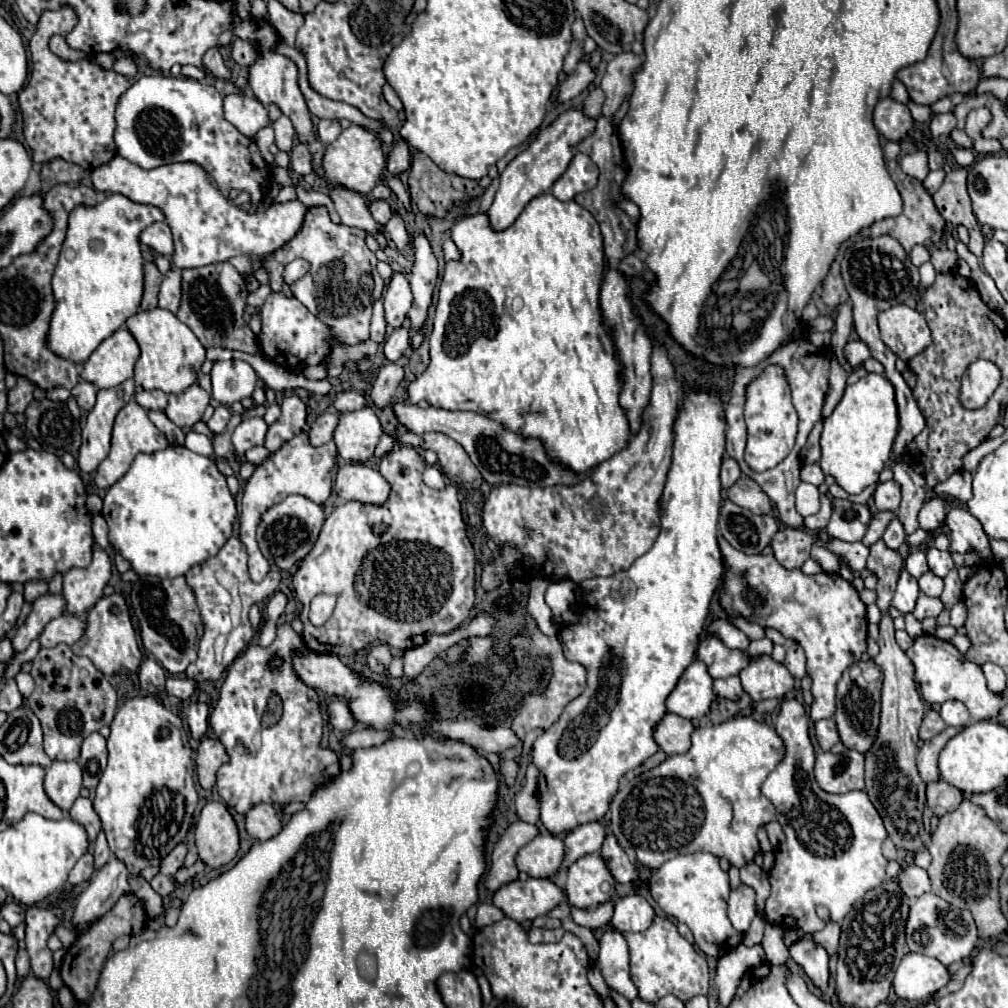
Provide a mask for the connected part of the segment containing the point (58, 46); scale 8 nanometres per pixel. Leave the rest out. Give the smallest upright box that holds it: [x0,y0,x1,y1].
[51,35,85,61]

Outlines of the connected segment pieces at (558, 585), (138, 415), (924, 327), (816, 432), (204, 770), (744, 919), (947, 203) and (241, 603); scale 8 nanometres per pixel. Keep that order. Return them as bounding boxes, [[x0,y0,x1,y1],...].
[[545,579,577,629],[95,401,169,489],[879,305,931,361],[803,421,823,463],[197,737,229,789],[729,885,755,933],[933,167,985,259],[185,537,281,681]]

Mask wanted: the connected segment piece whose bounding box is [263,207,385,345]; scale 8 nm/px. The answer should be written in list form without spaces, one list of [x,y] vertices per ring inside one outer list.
[[[311,207],[305,215],[301,231],[287,241],[283,247],[273,251],[265,259],[265,269],[269,273],[271,289],[281,289],[281,275],[283,267],[291,263],[295,257],[307,259],[311,263],[307,281],[299,279],[289,285],[293,295],[323,323],[327,323],[335,337],[341,339],[347,345],[355,345],[359,341],[369,339],[369,323],[371,323],[371,309],[373,303],[383,293],[383,279],[379,277],[375,269],[375,255],[365,245],[365,231],[347,227],[347,225],[335,225],[329,219],[329,213],[325,207]]]

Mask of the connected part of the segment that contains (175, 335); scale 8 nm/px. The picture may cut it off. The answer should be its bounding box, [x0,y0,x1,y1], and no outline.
[125,309,205,393]

